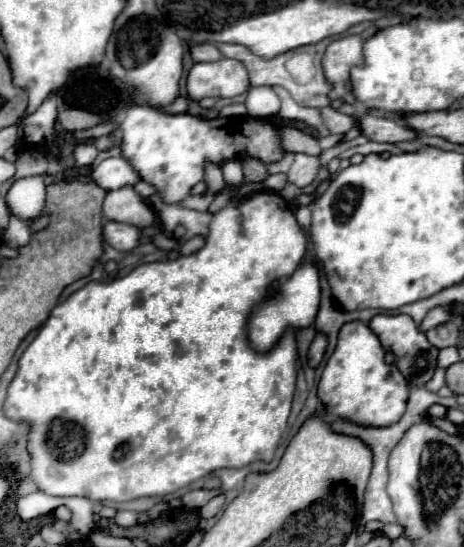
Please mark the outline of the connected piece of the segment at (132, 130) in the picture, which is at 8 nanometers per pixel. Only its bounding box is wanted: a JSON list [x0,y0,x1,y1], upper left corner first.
[121,105,285,203]

